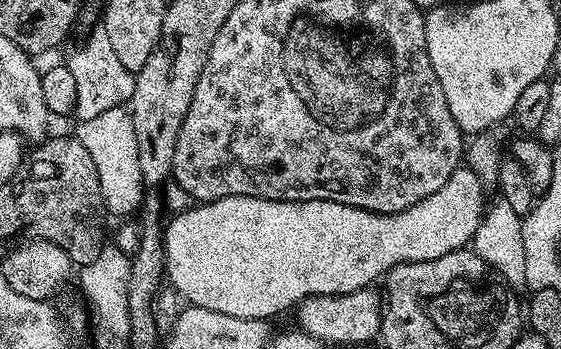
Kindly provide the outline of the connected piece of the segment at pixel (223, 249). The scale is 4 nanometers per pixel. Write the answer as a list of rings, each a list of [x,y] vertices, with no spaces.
[[[460,166],[451,175],[449,182],[445,182],[445,186],[441,186],[441,190],[437,190],[437,194],[429,194],[429,198],[421,198],[421,202],[417,202],[400,212],[370,212],[328,200],[263,200],[259,196],[230,196],[220,200],[199,202],[192,206],[188,212],[172,215],[170,217],[172,220],[168,224],[166,221],[163,228],[163,253],[167,259],[165,276],[170,287],[177,289],[188,305],[205,310],[217,310],[217,314],[233,314],[233,318],[270,321],[271,316],[277,315],[278,312],[287,312],[291,307],[292,311],[296,305],[309,296],[349,294],[353,290],[372,287],[376,283],[374,280],[379,275],[380,279],[399,264],[436,260],[450,252],[466,249],[472,243],[475,232],[484,218],[483,189],[485,189],[485,184],[479,179],[477,173],[469,166]]]

